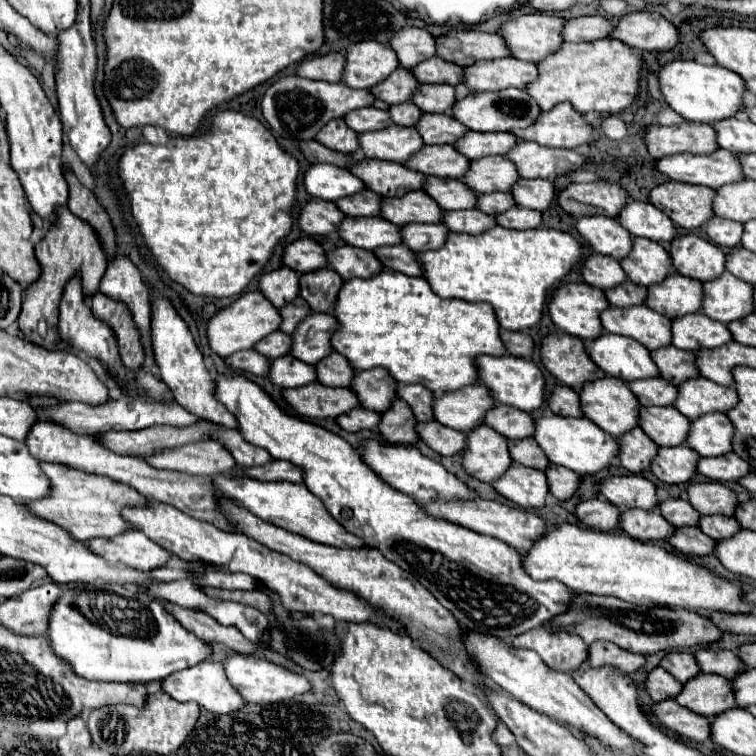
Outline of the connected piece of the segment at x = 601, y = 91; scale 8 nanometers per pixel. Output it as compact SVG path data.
M607 37L587 43L563 43L559 51L539 61L537 71L537 79L531 81L525 91L539 103L541 111L549 111L557 103L569 101L579 113L597 111L613 115L629 107L637 95L641 57L631 53L625 43Z

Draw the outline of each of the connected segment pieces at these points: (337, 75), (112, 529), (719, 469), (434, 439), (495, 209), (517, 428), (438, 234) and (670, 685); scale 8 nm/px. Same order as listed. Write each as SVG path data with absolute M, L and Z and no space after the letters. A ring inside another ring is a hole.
M327 53L327 55L313 55L299 63L295 75L307 79L321 79L321 81L341 81L341 73L345 67L345 57L341 53Z
M43 463L41 469L45 471L45 475L51 481L51 493L49 493L49 497L45 497L41 501L29 503L29 509L37 517L43 517L43 519L63 527L65 531L69 531L71 535L75 535L75 539L79 539L83 543L87 543L95 537L115 537L115 535L121 535L121 533L133 529L129 523L125 523L121 511L125 507L145 507L149 503L133 487L129 487L125 483L117 483L105 475L77 471L73 467L59 465L59 463Z
M727 453L719 457L701 457L697 463L697 473L711 481L737 481L739 477L751 473L751 467L735 453Z
M437 421L417 423L417 433L421 435L421 441L425 441L439 455L455 455L461 453L465 447L463 433L455 429L447 429Z
M487 193L487 195L479 195L475 207L487 215L497 215L497 213L507 211L513 205L515 201L509 193Z
M495 403L487 411L483 423L507 439L525 439L525 437L533 435L533 423L531 421L533 419L529 413L523 413L519 409L511 409L507 405Z
M411 223L403 225L403 245L415 253L427 249L439 249L445 243L447 227L443 225L427 225L427 223Z
M657 667L653 669L649 675L647 675L647 683L645 683L649 695L655 699L655 701L665 701L665 699L673 699L679 695L679 691L683 689L683 683L679 683L675 677L669 675L669 671L665 671L663 667Z

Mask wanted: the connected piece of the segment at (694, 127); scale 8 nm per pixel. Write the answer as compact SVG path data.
M683 121L679 125L661 127L657 123L649 123L645 127L645 147L651 157L661 159L675 153L713 153L717 149L715 131L711 125Z

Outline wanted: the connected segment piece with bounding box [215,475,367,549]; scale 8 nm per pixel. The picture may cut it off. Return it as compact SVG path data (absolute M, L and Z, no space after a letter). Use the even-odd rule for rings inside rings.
M217 475L215 477L215 487L221 489L225 495L229 495L229 499L237 501L239 505L243 505L253 515L261 517L263 521L273 523L273 525L277 525L281 529L291 531L291 533L303 535L305 539L311 539L315 543L323 543L323 545L331 545L331 547L341 547L341 549L367 547L367 543L363 543L357 535L351 535L343 525L339 525L329 515L329 511L321 503L321 499L315 497L303 483L291 483L291 481L261 483L261 481L245 479L245 477L227 479L223 475Z

